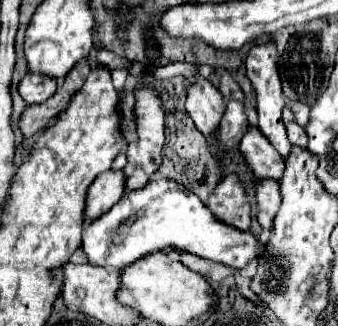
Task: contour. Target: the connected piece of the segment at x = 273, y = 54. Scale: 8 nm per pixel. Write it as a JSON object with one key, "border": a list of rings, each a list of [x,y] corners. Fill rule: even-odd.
{"border":[[[267,40],[261,44],[253,44],[245,64],[247,64],[247,76],[255,88],[255,98],[257,98],[257,112],[259,112],[259,124],[257,126],[267,136],[267,140],[275,146],[275,150],[283,158],[287,158],[291,144],[289,144],[289,138],[287,138],[287,132],[285,132],[285,126],[281,120],[281,110],[285,106],[285,98],[283,98],[283,84],[281,84],[279,70],[277,70],[277,60],[279,60],[277,44],[275,44],[275,40]]]}

